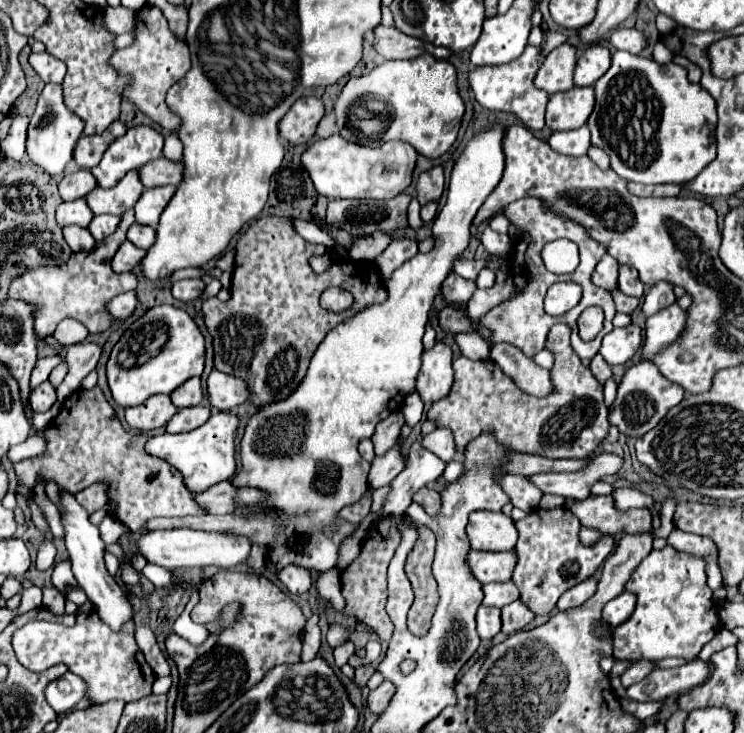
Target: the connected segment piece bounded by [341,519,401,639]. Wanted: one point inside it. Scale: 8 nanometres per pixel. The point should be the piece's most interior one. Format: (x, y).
(364, 582)

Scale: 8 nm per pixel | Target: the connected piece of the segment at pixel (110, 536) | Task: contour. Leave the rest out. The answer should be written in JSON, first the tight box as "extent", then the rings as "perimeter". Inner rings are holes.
{"extent":[99,517,127,543],"perimeter":[[[105,517],[99,525],[99,531],[105,543],[117,543],[117,539],[121,537],[123,531],[127,531],[127,527],[123,527],[123,523],[119,521],[113,521],[113,517]]]}

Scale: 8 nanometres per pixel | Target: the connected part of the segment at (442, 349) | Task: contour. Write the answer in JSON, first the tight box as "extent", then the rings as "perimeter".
{"extent":[417,343,453,403],"perimeter":[[[435,343],[433,349],[423,353],[423,367],[417,377],[417,391],[423,403],[435,403],[447,397],[453,383],[451,355],[451,347],[445,343]]]}

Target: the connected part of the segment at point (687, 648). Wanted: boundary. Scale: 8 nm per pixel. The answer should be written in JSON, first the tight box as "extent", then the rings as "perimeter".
{"extent":[613,547,721,661],"perimeter":[[[663,547],[663,549],[653,549],[633,571],[631,579],[625,585],[625,591],[637,595],[637,607],[633,615],[621,623],[619,627],[613,629],[613,655],[617,659],[663,659],[663,657],[681,657],[685,661],[697,661],[699,651],[703,649],[705,643],[709,643],[715,633],[721,629],[721,621],[717,615],[717,605],[713,603],[713,591],[707,585],[707,573],[705,573],[707,563],[701,557],[689,555],[685,551],[675,551],[673,547]]]}

